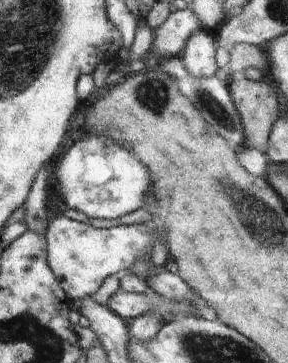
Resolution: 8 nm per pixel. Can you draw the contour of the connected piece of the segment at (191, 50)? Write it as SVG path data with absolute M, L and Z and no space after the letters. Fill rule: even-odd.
M205 28L193 33L185 43L181 58L186 68L197 78L215 75L219 64L216 60L218 42Z

